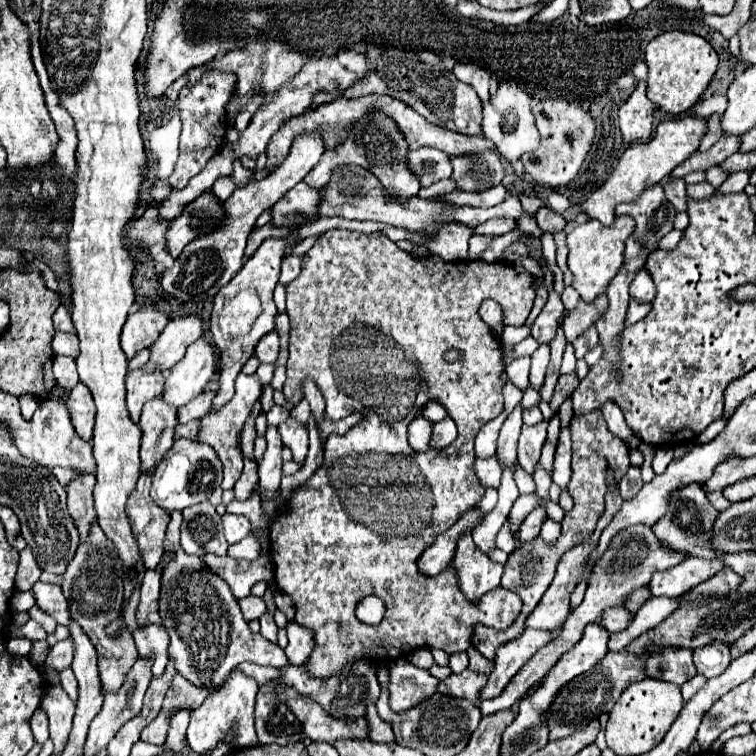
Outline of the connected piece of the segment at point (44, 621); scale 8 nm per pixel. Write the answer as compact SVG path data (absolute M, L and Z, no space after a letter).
M31 607L31 609L27 611L27 615L29 615L33 621L37 621L37 623L47 631L47 635L51 635L51 633L55 631L55 627L57 627L55 619L51 619L51 615L47 615L45 611L39 611L39 607Z

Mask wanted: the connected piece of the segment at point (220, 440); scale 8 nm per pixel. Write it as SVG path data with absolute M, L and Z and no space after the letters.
M243 373L237 377L235 381L235 395L233 399L221 407L219 411L209 411L203 419L201 419L201 431L199 431L199 437L197 441L205 441L209 443L211 447L215 447L219 459L223 461L223 471L225 471L225 477L223 477L223 483L221 487L223 489L233 489L235 481L239 479L241 475L241 469L243 469L243 455L241 451L237 449L237 433L243 429L245 421L249 419L251 411L253 411L253 405L259 401L263 393L263 385L259 381L257 375L249 375L249 377L243 377Z

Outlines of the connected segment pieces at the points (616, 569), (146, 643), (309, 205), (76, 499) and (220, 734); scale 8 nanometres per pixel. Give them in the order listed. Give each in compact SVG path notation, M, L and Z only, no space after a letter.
M643 523L625 527L623 531L619 531L619 533L611 539L607 551L595 561L591 579L589 579L589 583L587 583L585 599L583 599L583 603L581 603L577 609L571 611L571 615L567 617L567 621L565 621L565 625L563 625L561 635L559 635L557 639L549 641L545 647L541 647L541 649L529 659L529 663L525 663L525 665L521 667L521 671L511 679L511 683L503 689L503 693L501 693L499 697L495 697L495 699L483 699L483 701L479 703L481 715L485 717L485 715L491 715L491 713L509 709L535 681L543 679L543 677L551 671L551 667L559 661L559 657L561 657L563 653L567 653L569 649L575 647L575 643L583 637L583 629L585 629L587 623L599 621L601 615L603 615L607 609L611 609L611 607L625 607L627 597L629 597L635 589L647 587L655 571L675 567L675 565L679 565L683 559L687 559L687 553L683 553L683 551L673 551L673 549L671 549L671 551L665 549L665 547L659 543L659 539L653 535L653 531L651 531L647 525L643 525Z
M135 581L135 591L129 599L129 605L125 607L125 623L129 633L133 635L135 647L139 651L141 659L151 659L151 673L153 677L159 677L165 671L165 665L169 661L167 647L169 647L169 635L165 627L161 625L139 625L135 611L139 605L139 581Z
M305 181L297 183L283 199L271 209L271 223L275 227L303 227L305 223L311 223L319 219L319 201L325 187L311 187Z
M81 475L67 489L67 509L75 521L81 543L85 543L89 539L91 525L95 523L95 509L93 509L95 483L97 483L97 479L93 475Z
M235 673L231 675L225 685L221 689L217 689L215 693L211 693L201 707L191 711L191 723L187 729L187 741L189 747L195 753L203 753L207 749L213 749L219 741L231 743L231 739L227 737L229 727L237 721L237 739L235 739L235 747L255 747L257 745L257 735L255 735L255 715L253 715L253 707L255 707L255 695L259 691L259 685L255 683L255 679L247 677L245 673Z

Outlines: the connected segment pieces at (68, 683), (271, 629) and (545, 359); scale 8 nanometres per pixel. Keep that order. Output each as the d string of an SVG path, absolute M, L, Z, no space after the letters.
M65 669L65 671L59 673L59 677L61 677L61 685L63 685L63 689L65 689L67 695L75 701L75 699L77 699L77 683L75 683L75 675L73 675L73 671L71 671L71 669Z
M271 613L261 615L261 617L259 617L259 623L261 623L261 635L263 635L265 639L269 639L269 641L275 643L275 641L277 641L277 625L275 625Z
M539 345L539 349L531 355L531 387L533 389L541 389L547 363L549 363L549 347Z

